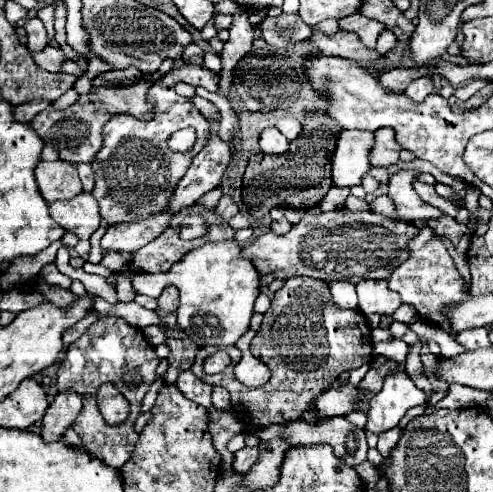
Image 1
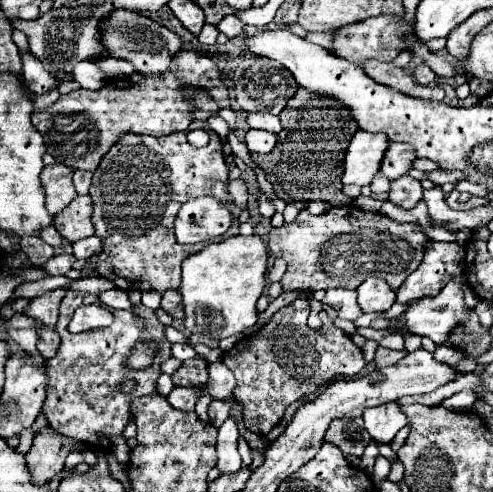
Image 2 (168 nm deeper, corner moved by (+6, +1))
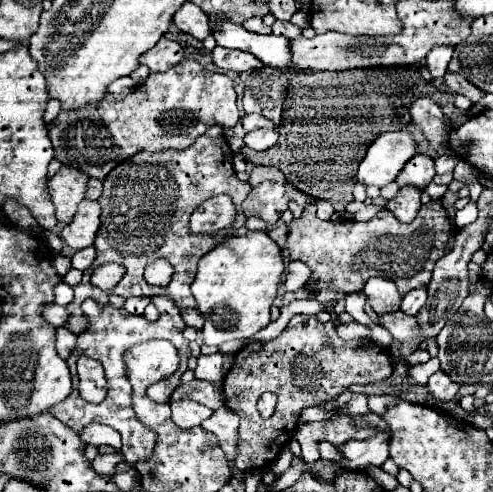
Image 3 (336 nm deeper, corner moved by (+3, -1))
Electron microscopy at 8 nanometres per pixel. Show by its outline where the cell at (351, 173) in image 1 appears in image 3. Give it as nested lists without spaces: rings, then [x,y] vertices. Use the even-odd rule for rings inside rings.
[[[405,130],[377,136],[359,162],[357,182],[363,186],[385,186],[397,178],[397,172],[415,154],[415,140]]]

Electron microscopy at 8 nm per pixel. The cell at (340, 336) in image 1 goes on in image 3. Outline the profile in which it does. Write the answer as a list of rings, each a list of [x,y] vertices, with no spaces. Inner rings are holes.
[[[297,314],[291,318],[287,328],[269,342],[249,342],[245,352],[235,354],[233,368],[227,372],[223,382],[225,406],[239,414],[239,440],[237,460],[239,470],[261,470],[273,462],[285,442],[285,436],[293,436],[299,412],[307,406],[319,406],[333,396],[341,394],[351,384],[381,382],[391,374],[391,358],[387,350],[375,346],[351,346],[339,340],[339,346],[323,346],[321,336],[327,334],[331,340],[339,340],[335,324],[319,322],[315,314]],[[263,392],[277,396],[277,408],[271,418],[261,418],[257,412],[257,400]]]

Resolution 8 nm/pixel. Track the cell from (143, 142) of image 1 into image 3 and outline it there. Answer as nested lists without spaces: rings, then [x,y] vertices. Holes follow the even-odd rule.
[[[215,124],[205,134],[201,134],[189,148],[185,150],[159,150],[147,152],[141,150],[133,154],[129,160],[117,164],[109,176],[103,180],[103,192],[99,196],[101,204],[101,228],[95,238],[97,258],[89,270],[83,272],[83,282],[77,284],[75,296],[71,304],[67,304],[69,318],[65,328],[73,334],[87,328],[87,322],[79,310],[85,298],[95,298],[99,304],[107,302],[107,292],[91,284],[91,272],[103,264],[117,262],[125,266],[125,274],[121,282],[113,288],[115,294],[123,298],[131,296],[167,296],[179,308],[195,308],[193,294],[189,290],[197,262],[211,248],[209,240],[217,242],[217,238],[209,236],[189,236],[189,212],[197,208],[197,204],[213,198],[217,194],[227,194],[233,204],[237,204],[237,214],[251,186],[235,176],[233,170],[233,152],[223,136],[223,128]],[[155,260],[169,260],[173,266],[173,276],[167,286],[151,286],[145,282],[145,266]]]

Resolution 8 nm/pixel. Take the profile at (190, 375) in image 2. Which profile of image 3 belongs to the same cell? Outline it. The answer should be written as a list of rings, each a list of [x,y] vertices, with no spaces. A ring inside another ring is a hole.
[[[191,380],[187,384],[179,384],[175,388],[175,392],[171,394],[171,400],[183,400],[183,398],[189,398],[189,400],[195,400],[207,408],[221,408],[225,404],[225,398],[223,398],[223,390],[213,384],[213,382],[205,382],[205,380]]]

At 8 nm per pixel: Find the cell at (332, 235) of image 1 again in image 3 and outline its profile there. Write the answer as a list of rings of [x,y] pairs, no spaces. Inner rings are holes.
[[[447,192],[441,200],[431,200],[409,224],[399,222],[389,210],[381,210],[369,222],[325,222],[315,216],[315,206],[309,204],[301,218],[289,224],[285,248],[289,250],[291,260],[301,260],[311,268],[311,280],[317,284],[305,284],[307,290],[339,290],[349,294],[363,290],[369,278],[383,276],[393,280],[401,294],[407,294],[409,290],[427,284],[435,262],[445,256],[445,252],[453,250],[457,234],[455,200],[457,194],[453,192]]]

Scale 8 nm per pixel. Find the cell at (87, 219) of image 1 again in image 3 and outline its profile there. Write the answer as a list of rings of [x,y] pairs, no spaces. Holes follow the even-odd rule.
[[[83,200],[79,204],[73,220],[61,232],[63,242],[67,246],[75,248],[75,250],[91,246],[93,240],[95,240],[95,234],[99,230],[99,224],[101,224],[99,216],[101,216],[99,202],[95,202],[95,200]]]

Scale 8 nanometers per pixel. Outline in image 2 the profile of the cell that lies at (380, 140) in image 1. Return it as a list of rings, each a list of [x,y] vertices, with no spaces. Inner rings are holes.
[[[390,142],[390,148],[382,160],[382,168],[380,172],[394,180],[394,178],[400,178],[400,176],[406,176],[408,170],[412,168],[416,160],[416,154],[414,154],[414,148],[412,146],[406,146],[406,144],[398,144],[398,142]]]

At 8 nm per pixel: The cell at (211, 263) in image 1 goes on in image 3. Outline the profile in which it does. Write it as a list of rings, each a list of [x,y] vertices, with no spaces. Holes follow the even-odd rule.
[[[249,230],[245,236],[229,238],[209,250],[199,260],[199,270],[191,284],[197,310],[205,318],[201,330],[203,342],[219,346],[237,338],[253,338],[255,332],[265,328],[269,324],[269,308],[277,296],[283,270],[281,250],[267,232]]]

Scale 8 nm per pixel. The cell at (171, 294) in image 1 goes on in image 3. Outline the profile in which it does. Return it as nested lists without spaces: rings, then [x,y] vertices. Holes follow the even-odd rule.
[[[181,308],[181,318],[187,326],[193,326],[195,330],[203,328],[203,316],[197,312],[197,308]]]

